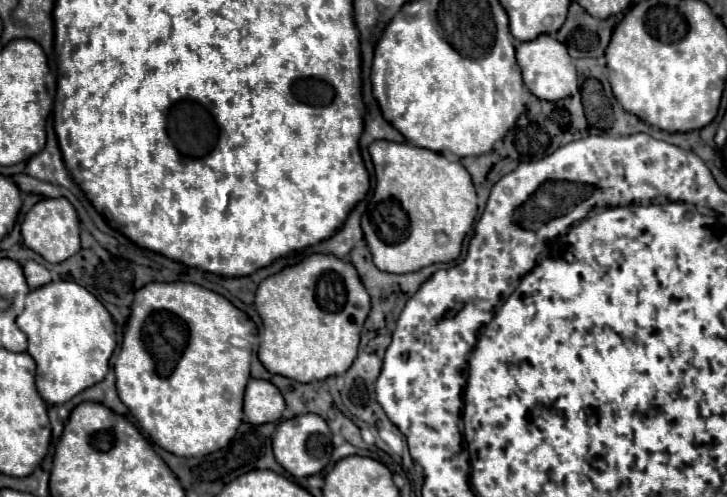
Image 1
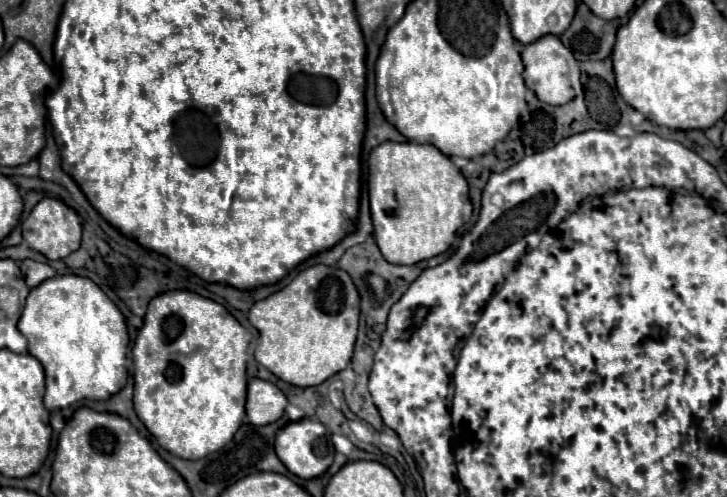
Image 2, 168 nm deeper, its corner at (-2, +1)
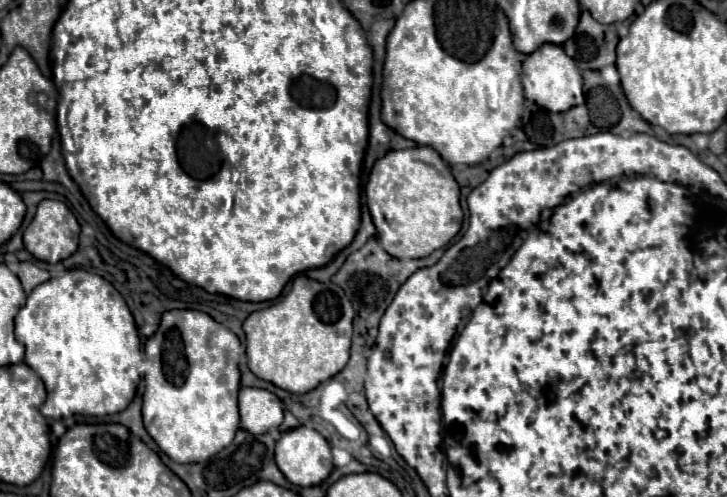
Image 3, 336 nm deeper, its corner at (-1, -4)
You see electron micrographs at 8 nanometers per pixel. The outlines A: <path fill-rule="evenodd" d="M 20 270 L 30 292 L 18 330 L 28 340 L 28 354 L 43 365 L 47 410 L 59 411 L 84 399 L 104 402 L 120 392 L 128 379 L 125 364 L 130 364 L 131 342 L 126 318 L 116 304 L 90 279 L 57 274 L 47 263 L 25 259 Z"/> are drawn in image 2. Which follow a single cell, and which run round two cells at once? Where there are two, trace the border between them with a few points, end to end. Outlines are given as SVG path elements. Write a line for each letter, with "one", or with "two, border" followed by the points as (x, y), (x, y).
A: two, border (56, 273), (53, 277), (43, 280), (37, 286), (30, 289)

